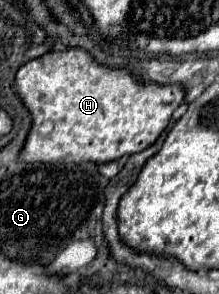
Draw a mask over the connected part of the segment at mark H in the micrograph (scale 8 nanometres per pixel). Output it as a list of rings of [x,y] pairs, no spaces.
[[[80,47],[50,51],[38,59],[28,61],[16,73],[16,89],[34,119],[32,131],[20,153],[20,159],[30,163],[108,163],[124,155],[140,153],[156,143],[160,133],[168,127],[172,113],[186,97],[182,85],[142,83],[136,79],[132,69],[110,69]]]

